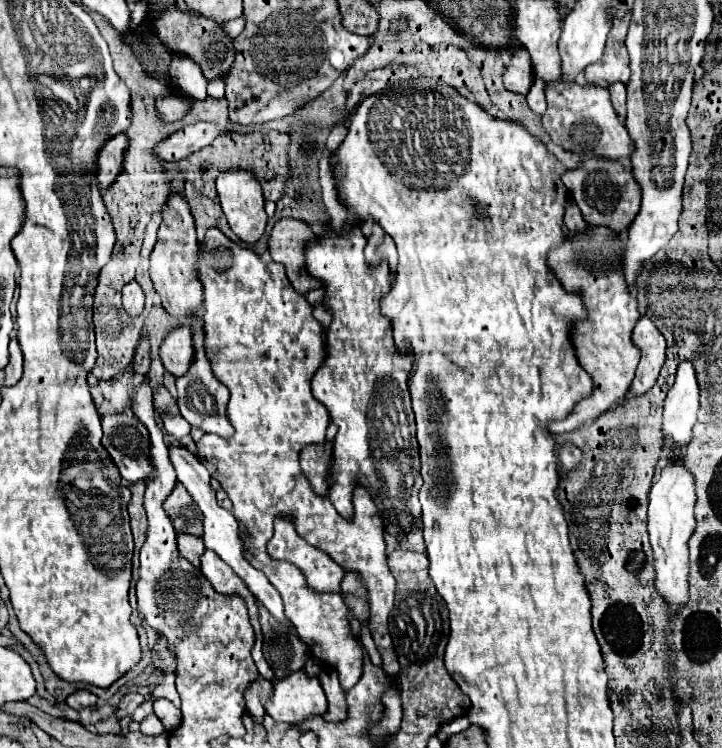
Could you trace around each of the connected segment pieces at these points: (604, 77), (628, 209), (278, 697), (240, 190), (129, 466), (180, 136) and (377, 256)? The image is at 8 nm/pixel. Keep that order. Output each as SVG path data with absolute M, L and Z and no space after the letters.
M631 12L623 18L613 17L611 32L607 38L607 48L601 60L593 66L585 68L585 78L589 82L629 82L629 55L625 46L625 38L631 20Z
M591 158L581 162L577 168L567 170L561 176L561 182L569 190L569 194L577 200L587 224L607 224L611 230L623 232L631 226L633 218L639 212L641 186L621 162Z
M305 670L273 680L273 696L263 700L263 706L277 722L299 724L327 712L327 698L317 680Z
M225 172L217 178L217 194L223 208L223 214L235 232L235 236L247 244L257 242L267 226L267 214L263 206L263 192L261 184L255 180L251 172Z
M101 414L101 424L103 424L103 438L101 446L109 452L111 460L119 468L119 474L125 482L137 482L141 480L141 472L151 472L149 464L149 434L145 426L133 416L133 414Z
M197 122L191 126L185 126L181 132L175 132L167 140L157 144L157 156L165 162L179 162L187 158L189 154L209 146L219 134L229 132L231 128L221 128L213 122Z
M374 224L373 228L371 228L371 234L369 234L369 240L367 240L367 248L365 248L365 256L367 256L367 260L373 266L379 264L381 258L387 258L389 268L393 272L397 268L397 250L395 250L395 244L377 224Z

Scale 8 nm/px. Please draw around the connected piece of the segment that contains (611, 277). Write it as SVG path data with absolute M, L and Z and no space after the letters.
M571 240L549 252L549 268L557 272L557 278L561 280L567 292L581 292L587 310L587 318L577 320L577 324L571 326L571 340L579 364L589 372L593 380L593 396L581 400L581 404L577 404L577 408L573 408L573 412L565 420L551 422L549 432L553 436L573 432L577 426L581 426L587 420L597 420L603 412L611 408L611 404L619 402L627 394L633 382L635 368L641 356L639 348L631 340L633 326L641 318L641 314L637 310L637 298L627 290L625 276L619 270L605 274L591 274L581 262L579 266L575 262L577 262L577 248L573 248Z

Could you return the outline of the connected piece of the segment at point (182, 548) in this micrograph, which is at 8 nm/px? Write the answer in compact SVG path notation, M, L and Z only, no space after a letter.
M179 534L177 536L177 542L179 542L179 552L185 560L189 560L195 570L199 570L199 558L201 554L205 552L205 546L203 546L203 540L197 538L197 536L191 536L191 534Z

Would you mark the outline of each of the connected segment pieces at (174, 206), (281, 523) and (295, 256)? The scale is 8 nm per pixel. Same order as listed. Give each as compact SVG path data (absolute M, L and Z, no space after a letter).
M171 192L167 196L167 202L161 210L163 222L157 232L155 248L149 256L149 276L153 280L153 286L157 294L161 296L163 308L173 316L187 316L187 314L199 314L203 304L203 288L201 280L197 276L197 236L193 226L193 216L189 212L189 204L185 200L183 192Z
M279 516L275 522L275 534L267 544L269 554L275 560L287 560L297 564L309 586L313 584L319 592L337 592L343 580L344 570L341 570L325 552L309 546L297 532L291 520Z
M283 218L275 222L271 236L269 236L271 258L285 266L291 286L301 294L321 288L321 282L311 278L305 270L303 250L305 250L305 244L313 238L315 236L305 222L291 220L291 218Z

